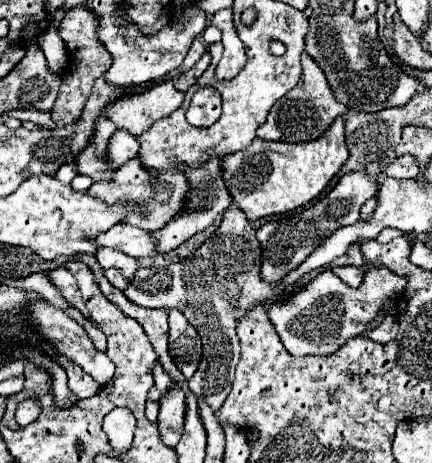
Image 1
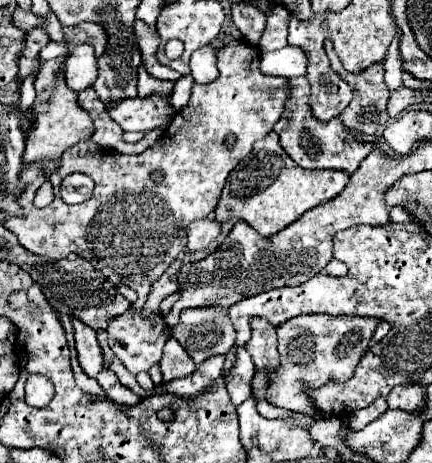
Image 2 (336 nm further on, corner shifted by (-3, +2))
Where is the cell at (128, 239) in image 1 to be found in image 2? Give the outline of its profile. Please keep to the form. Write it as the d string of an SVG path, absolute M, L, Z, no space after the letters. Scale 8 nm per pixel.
M203 218L195 220L187 232L187 248L189 250L199 250L207 248L221 232L221 224L215 218Z

